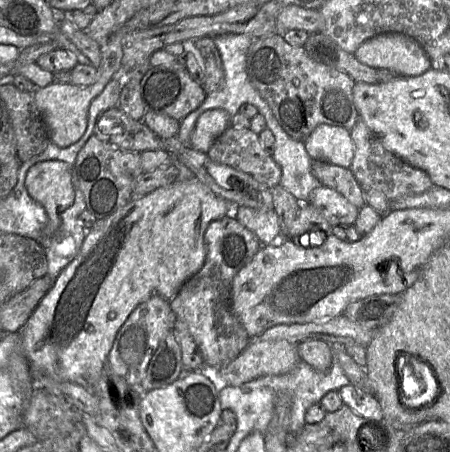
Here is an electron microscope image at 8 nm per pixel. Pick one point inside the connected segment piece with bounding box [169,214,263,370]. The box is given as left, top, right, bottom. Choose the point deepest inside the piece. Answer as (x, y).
(203, 303)

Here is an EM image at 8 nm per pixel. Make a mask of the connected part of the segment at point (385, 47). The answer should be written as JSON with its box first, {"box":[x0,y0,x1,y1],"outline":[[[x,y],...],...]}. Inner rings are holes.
{"box":[354,33,431,77],"outline":[[[403,33],[378,34],[362,43],[354,55],[362,64],[390,69],[404,77],[418,76],[431,68],[422,46]]]}

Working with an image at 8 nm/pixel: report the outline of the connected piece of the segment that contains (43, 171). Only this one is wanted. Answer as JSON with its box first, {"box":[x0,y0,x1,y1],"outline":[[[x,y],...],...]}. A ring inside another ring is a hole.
{"box":[25,160,74,236],"outline":[[[58,160],[38,162],[29,168],[25,187],[30,197],[41,204],[47,214],[43,236],[52,236],[61,225],[61,214],[74,202],[71,167]]]}

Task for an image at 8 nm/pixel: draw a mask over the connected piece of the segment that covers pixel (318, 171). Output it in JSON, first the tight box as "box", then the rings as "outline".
{"box":[311,160,365,209],"outline":[[[315,160],[311,172],[321,186],[334,189],[359,209],[365,205],[362,187],[349,168]]]}

